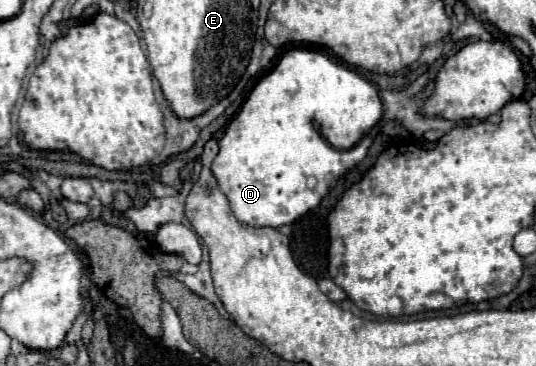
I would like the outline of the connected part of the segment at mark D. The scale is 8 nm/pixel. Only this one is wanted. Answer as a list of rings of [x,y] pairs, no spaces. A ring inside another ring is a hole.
[[[290,49],[282,55],[276,69],[257,82],[240,113],[230,121],[220,139],[220,153],[210,169],[218,181],[218,189],[228,197],[230,209],[240,223],[278,229],[298,221],[308,211],[318,207],[336,181],[366,157],[368,147],[372,145],[372,137],[366,133],[380,121],[380,117],[382,101],[378,89],[370,81],[355,70],[332,61],[326,54]],[[307,124],[314,130],[318,126],[318,135],[307,135]]]

